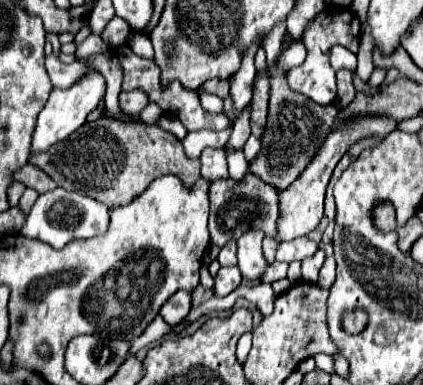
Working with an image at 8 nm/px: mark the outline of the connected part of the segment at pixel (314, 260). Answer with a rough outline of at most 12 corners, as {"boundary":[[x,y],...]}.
{"boundary":[[319,248],[301,262],[303,280],[317,282],[325,252]]}

